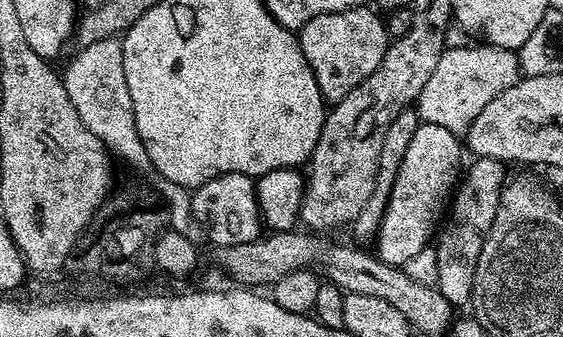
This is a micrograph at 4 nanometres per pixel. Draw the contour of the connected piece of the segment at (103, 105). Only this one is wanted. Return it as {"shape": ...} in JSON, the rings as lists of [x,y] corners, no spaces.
{"shape":[[[115,37],[76,51],[68,68],[62,71],[62,78],[66,93],[70,93],[70,101],[74,101],[74,109],[78,109],[78,117],[82,117],[82,125],[86,125],[94,137],[101,139],[113,156],[125,159],[142,178],[153,178],[150,153],[146,153],[146,145],[142,145],[142,137],[138,137],[138,125],[134,121],[126,69],[122,65],[123,48],[123,42]]]}

